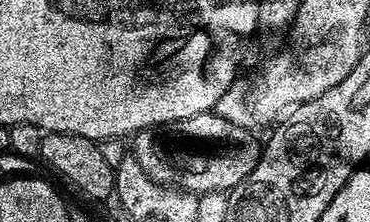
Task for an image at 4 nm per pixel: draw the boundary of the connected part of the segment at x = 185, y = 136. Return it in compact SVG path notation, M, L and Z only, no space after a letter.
M212 111L193 115L193 119L181 119L168 125L155 125L152 129L140 129L129 145L130 152L145 167L145 175L162 185L172 185L185 193L226 194L241 183L257 167L261 152L258 141L249 130L235 121L226 121Z

